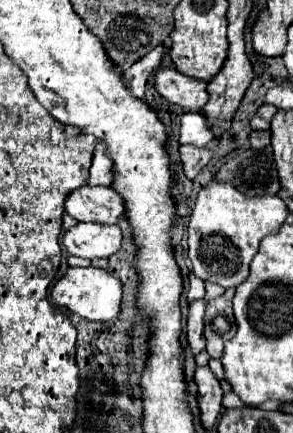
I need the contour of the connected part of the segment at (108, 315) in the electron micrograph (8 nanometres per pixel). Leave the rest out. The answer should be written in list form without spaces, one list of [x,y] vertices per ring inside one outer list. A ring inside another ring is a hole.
[[[69,267],[67,273],[55,283],[51,299],[59,309],[75,313],[87,321],[111,321],[119,315],[121,281],[99,267]]]

